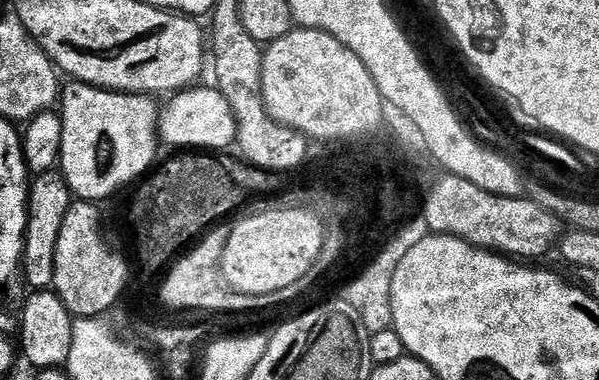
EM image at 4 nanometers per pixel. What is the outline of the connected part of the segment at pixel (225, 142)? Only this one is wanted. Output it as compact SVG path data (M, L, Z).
M195 85L185 91L177 92L169 100L171 101L167 107L163 106L160 111L158 120L158 134L161 142L166 143L170 147L178 147L174 149L205 149L210 153L222 153L225 147L233 148L235 146L237 133L237 117L233 115L232 107L222 96L214 85L202 87L203 85Z

